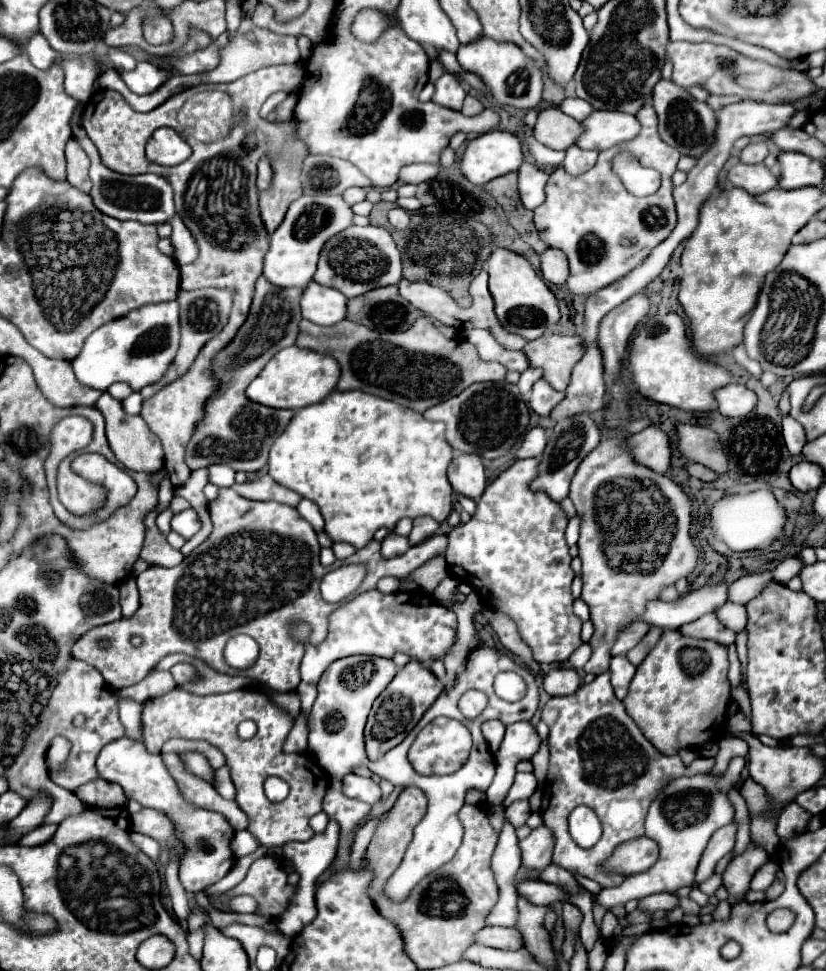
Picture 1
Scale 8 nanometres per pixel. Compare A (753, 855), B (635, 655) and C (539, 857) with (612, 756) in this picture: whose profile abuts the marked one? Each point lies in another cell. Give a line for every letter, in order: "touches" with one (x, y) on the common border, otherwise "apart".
A: apart
B: apart
C: touches (553, 840)

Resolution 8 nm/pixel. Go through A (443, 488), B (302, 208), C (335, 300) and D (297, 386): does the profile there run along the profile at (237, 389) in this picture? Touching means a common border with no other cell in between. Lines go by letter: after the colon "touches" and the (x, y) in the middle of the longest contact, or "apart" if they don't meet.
A: touches (277, 437)
B: touches (280, 286)
C: touches (300, 304)
D: touches (257, 376)

